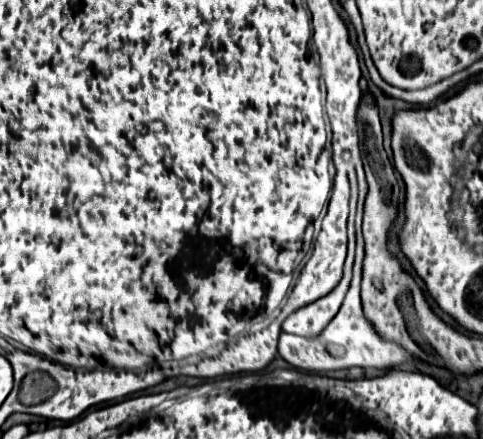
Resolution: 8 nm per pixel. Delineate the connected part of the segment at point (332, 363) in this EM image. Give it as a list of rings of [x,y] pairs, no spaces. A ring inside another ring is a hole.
[[[358,240],[358,252],[356,252],[356,262],[354,262],[354,278],[352,278],[350,290],[348,290],[346,300],[342,304],[342,312],[328,324],[328,332],[326,332],[326,372],[352,368],[352,366],[392,370],[398,364],[414,360],[414,356],[406,348],[402,348],[398,342],[386,340],[384,336],[378,336],[378,332],[374,332],[374,326],[370,324],[370,320],[366,320],[366,316],[362,312],[362,300],[360,300],[362,260],[364,260],[364,242]]]

